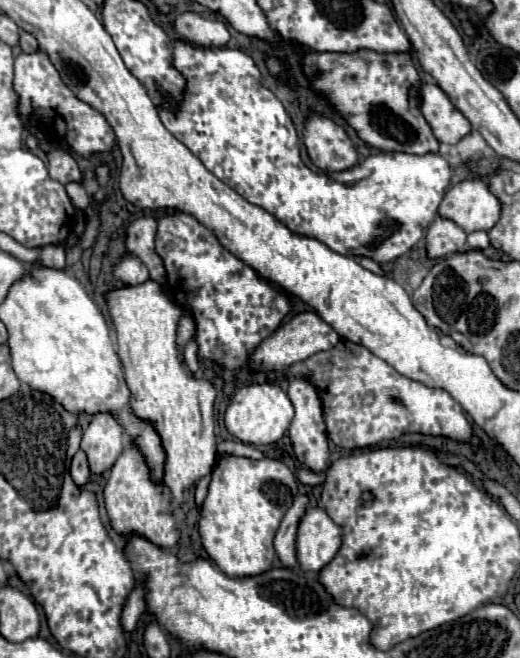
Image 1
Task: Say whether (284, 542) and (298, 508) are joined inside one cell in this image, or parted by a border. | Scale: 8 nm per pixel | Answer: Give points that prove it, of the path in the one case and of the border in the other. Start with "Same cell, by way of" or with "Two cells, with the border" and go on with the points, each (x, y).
Same cell, by way of (281, 540), (283, 528)

